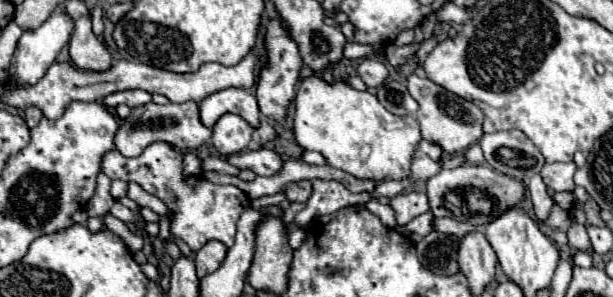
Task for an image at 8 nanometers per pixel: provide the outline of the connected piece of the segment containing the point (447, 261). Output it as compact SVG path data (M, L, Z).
M434 230L416 244L418 260L422 262L424 268L428 268L434 274L454 276L460 270L458 244L460 244L460 238Z

